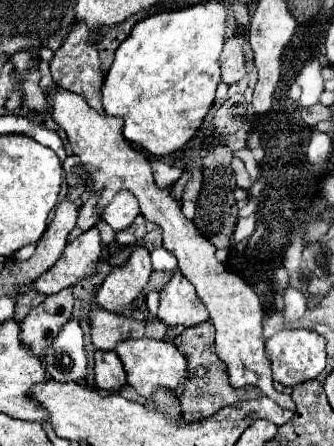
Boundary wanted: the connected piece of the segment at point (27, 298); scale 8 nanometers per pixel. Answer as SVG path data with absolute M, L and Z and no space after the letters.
M28 290L24 294L20 294L16 298L16 322L22 322L26 318L26 314L36 308L46 296L44 294L38 294L36 290Z

